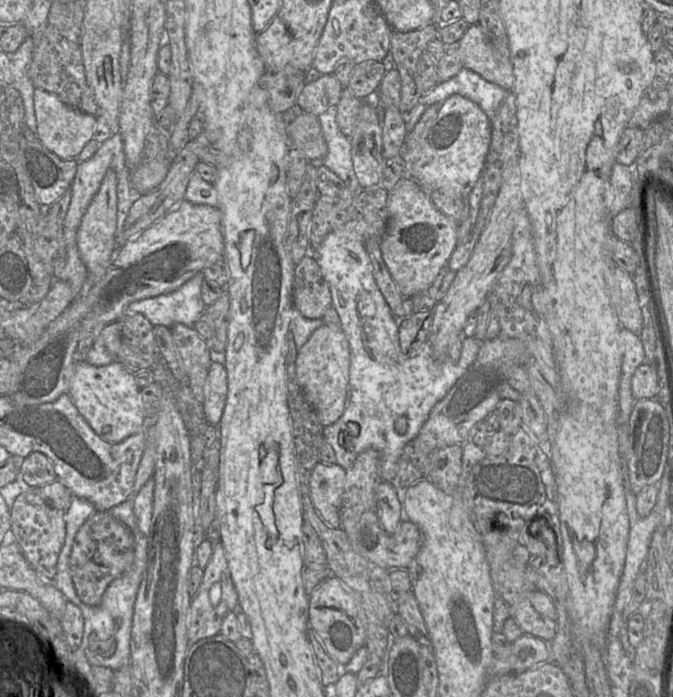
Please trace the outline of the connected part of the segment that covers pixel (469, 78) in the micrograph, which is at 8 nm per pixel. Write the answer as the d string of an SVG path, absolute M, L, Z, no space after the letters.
M462 68L453 78L434 86L420 101L442 103L451 95L459 94L476 103L491 122L507 93L508 90L501 86L487 81L472 70Z

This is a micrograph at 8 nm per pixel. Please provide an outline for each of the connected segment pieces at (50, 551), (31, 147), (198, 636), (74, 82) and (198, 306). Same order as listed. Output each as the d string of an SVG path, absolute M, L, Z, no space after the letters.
M29 488L17 496L10 511L14 541L20 547L30 566L43 581L54 584L59 553L66 536L65 512L49 505L37 493L37 488Z
M25 125L21 135L19 155L23 169L34 189L35 196L43 207L51 206L70 188L77 171L78 162L76 159L59 158L39 141L27 125Z
M220 542L214 543L214 552L203 571L203 580L198 592L192 597L187 615L189 645L219 634L224 617L239 606L238 594L231 579L224 548Z
M50 25L30 32L34 45L29 75L35 88L56 95L63 103L89 115L97 116L99 107L88 85L80 46L68 41Z
M199 272L171 293L132 302L124 316L139 313L153 326L171 328L175 324L184 324L193 327L207 307L201 298L203 280L203 274Z

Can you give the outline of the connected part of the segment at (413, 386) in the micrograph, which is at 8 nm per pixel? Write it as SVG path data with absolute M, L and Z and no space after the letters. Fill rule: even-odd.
M333 231L312 253L329 285L332 305L339 315L341 329L346 335L350 350L349 389L345 410L336 422L323 427L321 434L332 446L336 464L346 470L361 452L369 448L377 450L380 454L380 478L391 481L396 477L397 464L404 446L418 435L433 406L445 397L475 361L483 341L464 337L457 363L435 360L428 340L420 346L416 355L406 357L399 343L400 318L393 314L375 281L363 237L351 231ZM400 416L406 416L408 420L404 434L399 434L395 429L395 422ZM349 423L357 424L359 433L348 433L344 437L343 433Z

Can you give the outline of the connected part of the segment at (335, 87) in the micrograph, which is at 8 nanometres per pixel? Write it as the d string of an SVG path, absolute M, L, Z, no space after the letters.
M323 74L317 80L305 84L297 105L303 112L319 117L338 104L344 87L333 74Z

